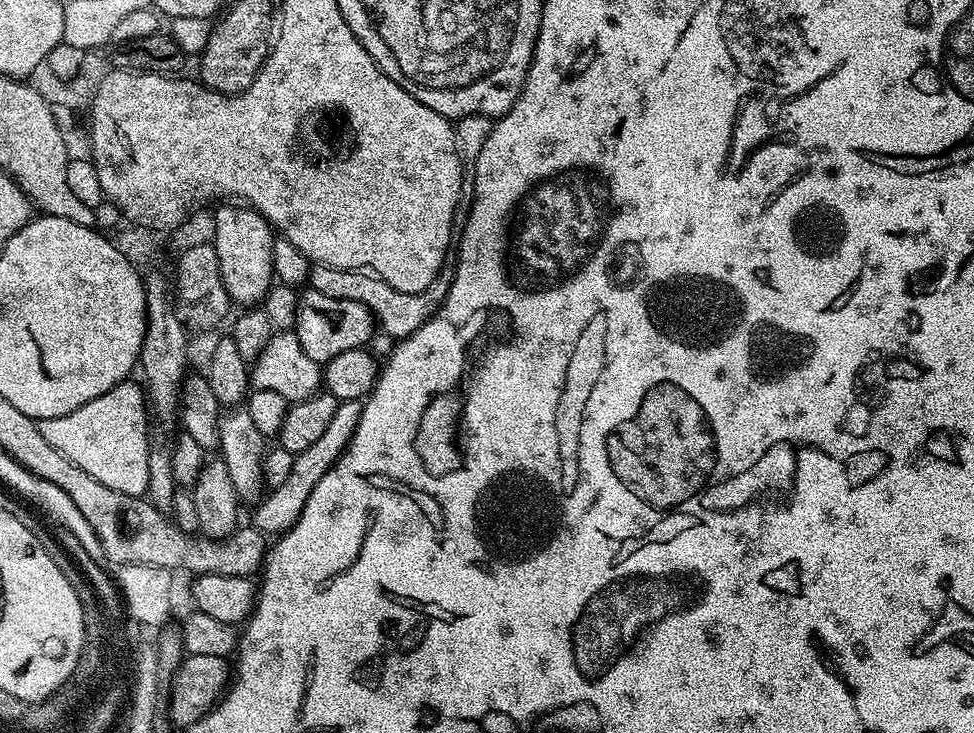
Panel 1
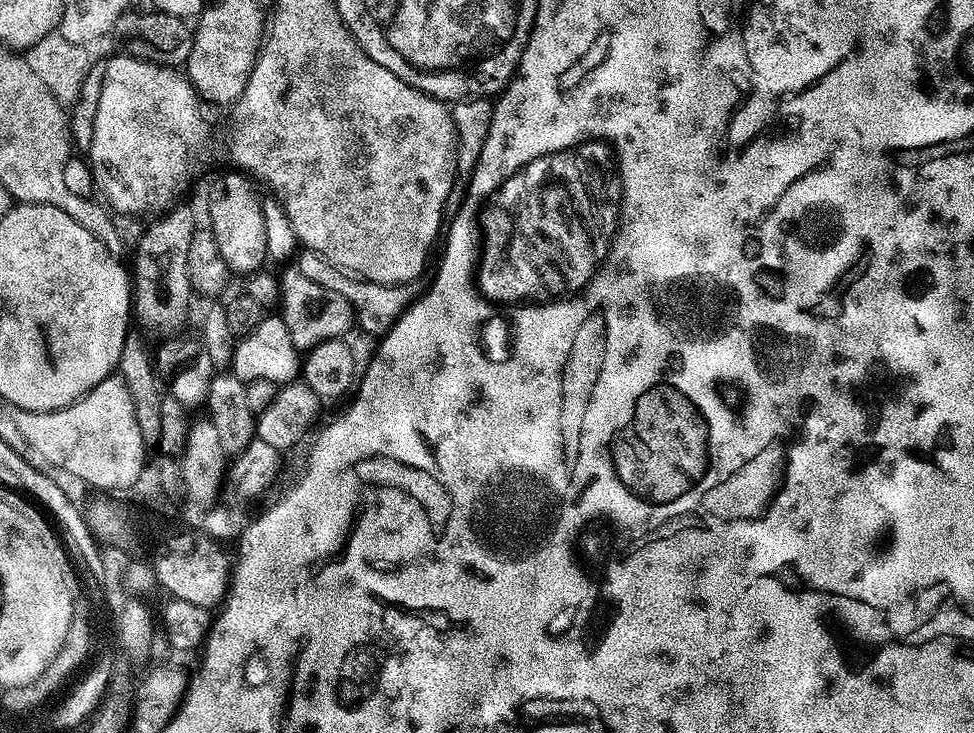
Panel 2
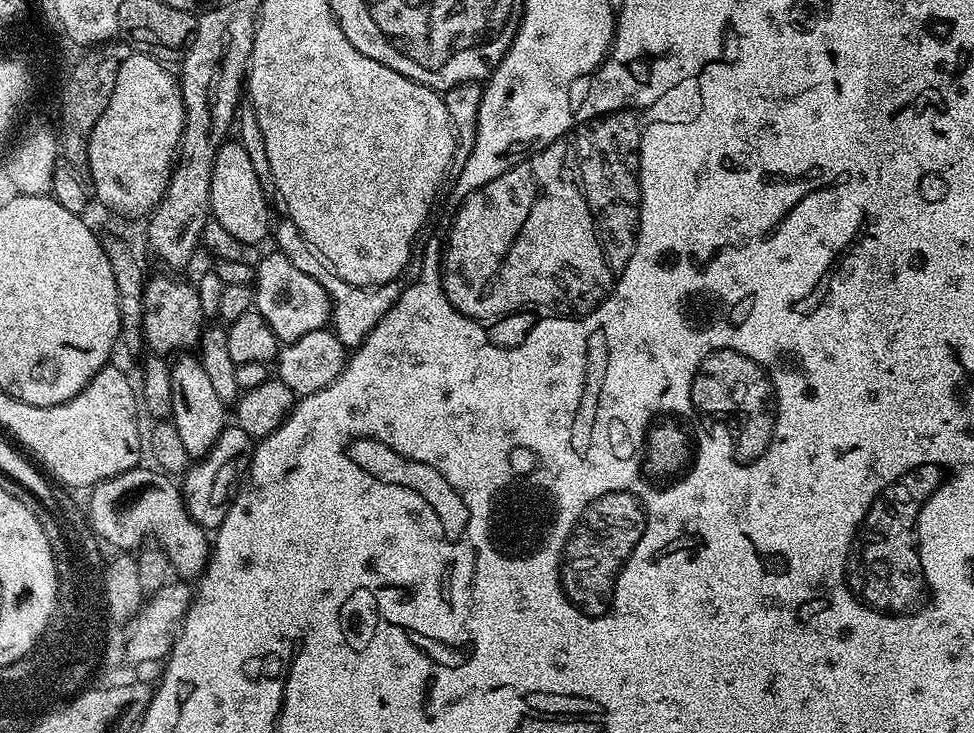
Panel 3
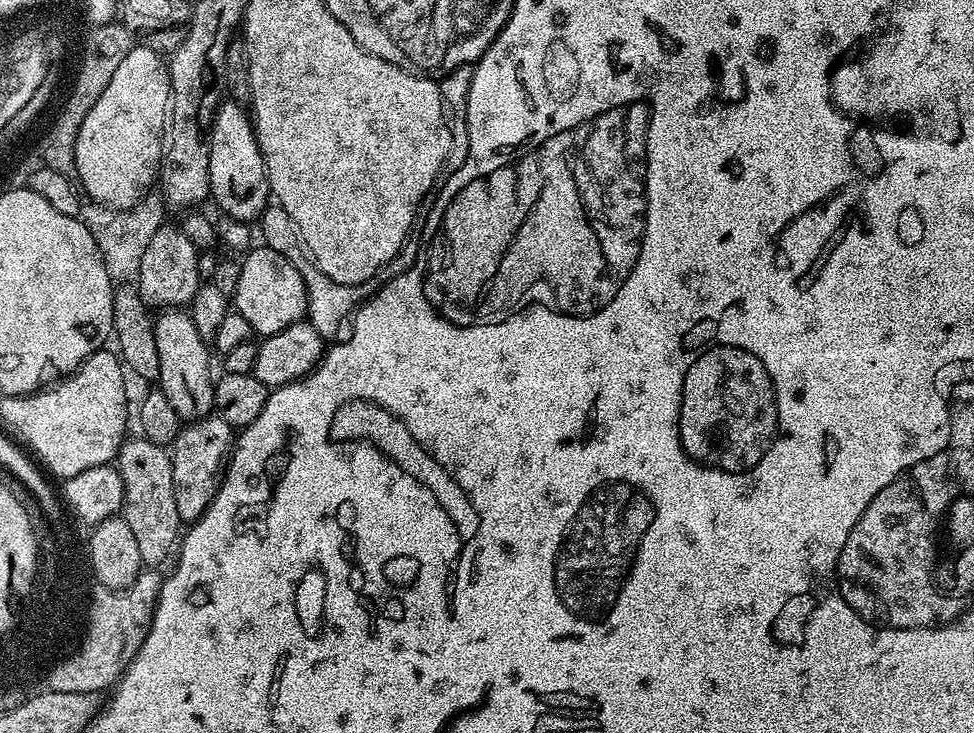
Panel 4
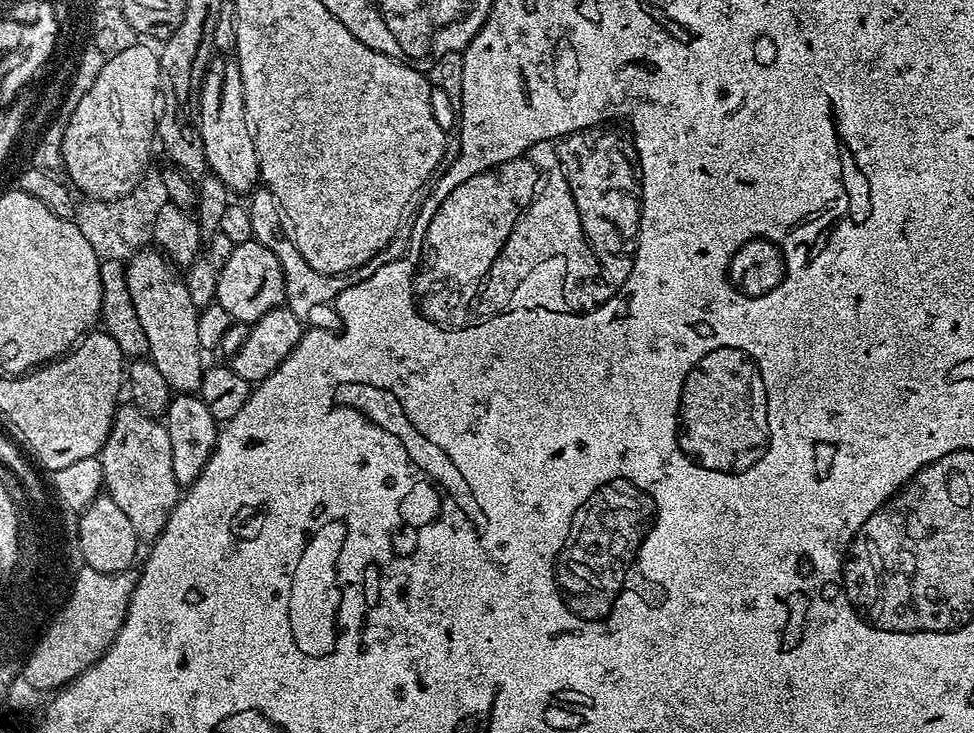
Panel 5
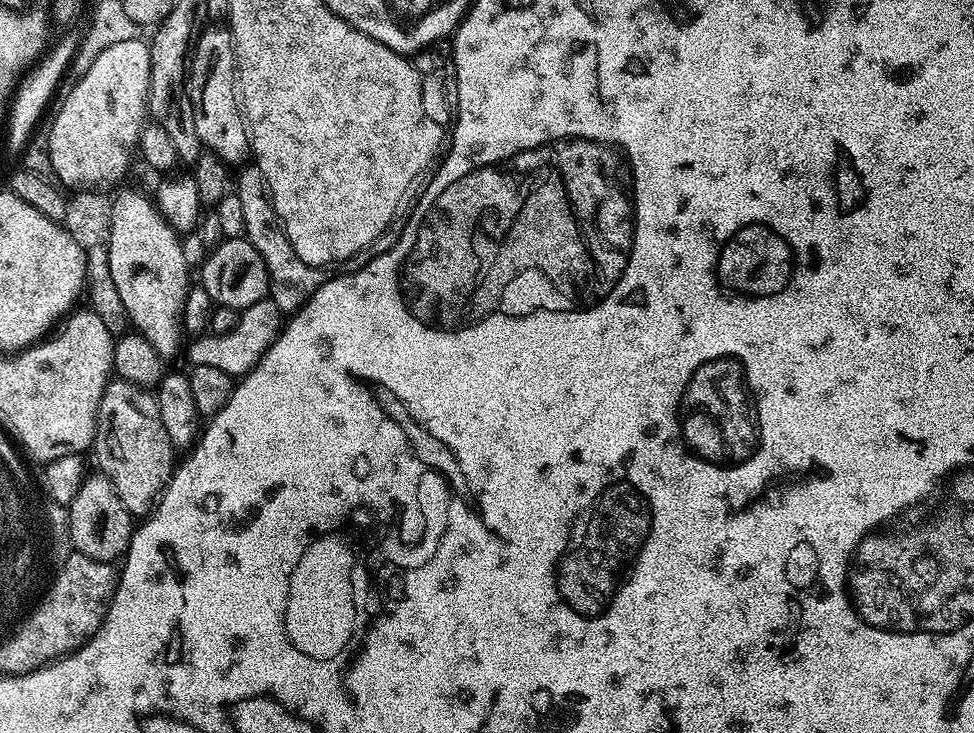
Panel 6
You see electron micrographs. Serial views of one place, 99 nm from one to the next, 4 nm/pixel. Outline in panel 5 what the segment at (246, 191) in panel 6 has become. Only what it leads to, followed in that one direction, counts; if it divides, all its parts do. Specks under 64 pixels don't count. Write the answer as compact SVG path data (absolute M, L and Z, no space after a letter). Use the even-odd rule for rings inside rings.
M257 187L251 193L250 199L252 201L247 201L246 207L250 214L252 239L258 241L262 246L266 246L266 250L270 250L276 255L282 266L282 274L286 282L286 290L284 291L286 306L300 321L308 322L308 319L319 308L324 308L327 304L329 307L338 298L338 294L342 294L342 290L350 287L354 282L353 277L348 274L331 276L316 272L314 266L310 266L310 262L306 262L306 258L302 258L295 240L286 231L286 221L280 210L280 203L274 198L274 194L269 188Z

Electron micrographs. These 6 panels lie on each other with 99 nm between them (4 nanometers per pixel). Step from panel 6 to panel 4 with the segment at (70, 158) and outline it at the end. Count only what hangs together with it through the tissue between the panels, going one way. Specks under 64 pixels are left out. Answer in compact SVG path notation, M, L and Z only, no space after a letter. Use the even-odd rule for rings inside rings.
M143 46L132 47L126 58L119 63L110 84L86 115L78 132L74 150L75 179L89 201L110 208L127 209L134 207L148 192L153 191L158 180L162 153L166 147L166 125L170 120L171 103L172 79L168 77L165 57Z

